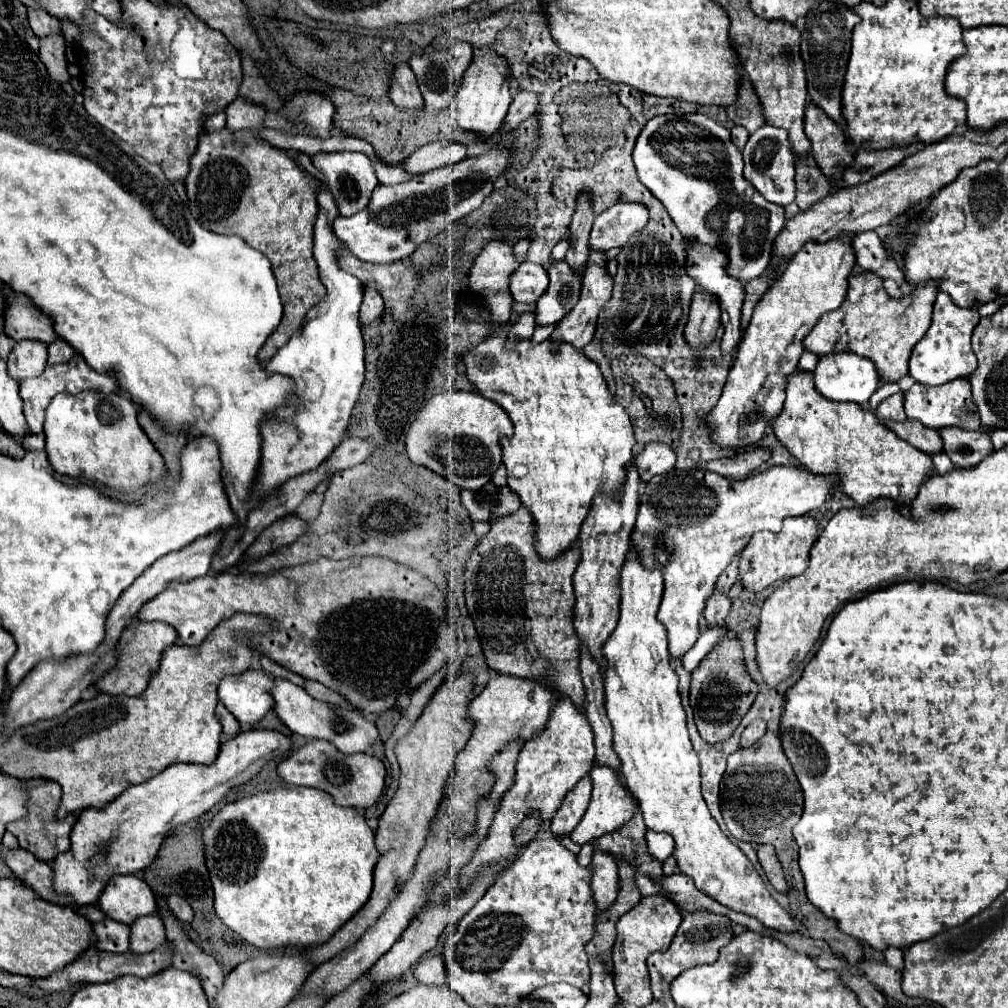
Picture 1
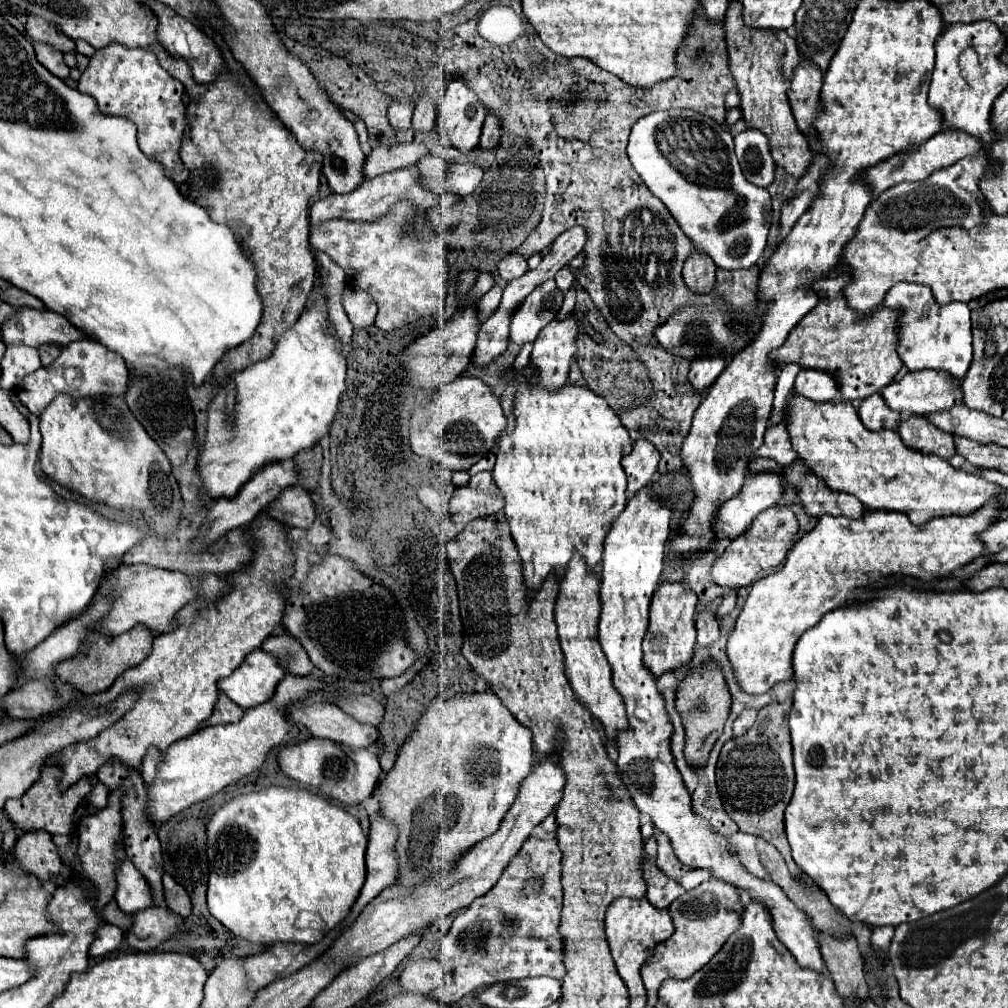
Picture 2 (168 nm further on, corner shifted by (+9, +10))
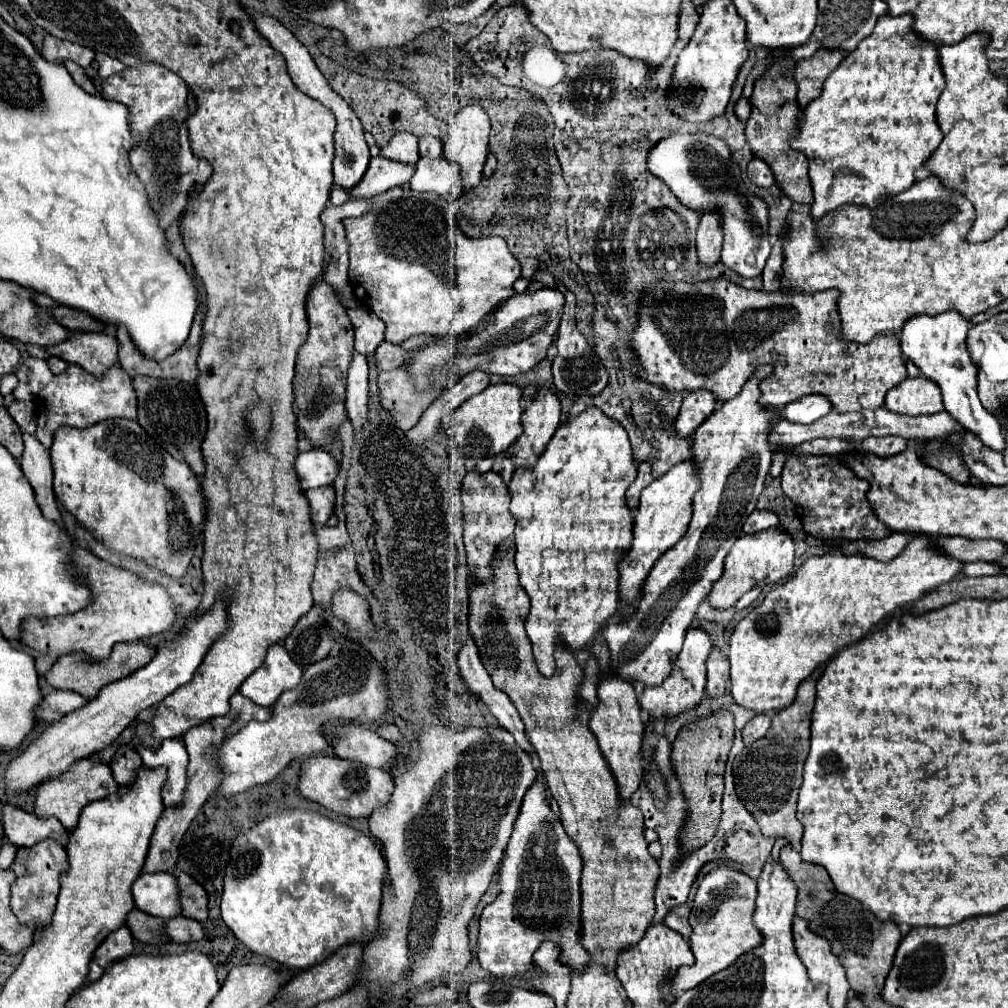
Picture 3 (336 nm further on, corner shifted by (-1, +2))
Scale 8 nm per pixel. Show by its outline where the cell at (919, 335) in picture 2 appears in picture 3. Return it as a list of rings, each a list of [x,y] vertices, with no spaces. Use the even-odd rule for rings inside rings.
[[[947,311],[947,313],[935,315],[935,317],[921,313],[921,315],[911,317],[903,325],[901,349],[903,349],[903,355],[919,367],[923,377],[933,379],[939,385],[939,389],[943,393],[943,405],[949,413],[957,421],[961,421],[961,425],[965,429],[975,433],[987,447],[991,447],[995,451],[1003,451],[1007,445],[1005,445],[1001,427],[997,425],[997,419],[987,409],[983,409],[983,405],[977,397],[979,367],[973,363],[969,347],[967,347],[969,327],[971,327],[971,321],[957,311]]]

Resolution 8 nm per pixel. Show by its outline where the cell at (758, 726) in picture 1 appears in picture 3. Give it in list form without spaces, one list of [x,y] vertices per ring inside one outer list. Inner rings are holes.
[[[761,713],[761,715],[755,715],[755,717],[743,727],[743,741],[745,741],[745,745],[761,739],[761,737],[767,733],[769,727],[771,727],[769,715],[763,715],[763,713]]]

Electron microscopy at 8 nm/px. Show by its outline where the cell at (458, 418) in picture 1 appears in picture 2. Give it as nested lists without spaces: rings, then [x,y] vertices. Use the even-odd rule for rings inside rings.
[[[457,377],[453,383],[439,389],[435,399],[425,407],[415,407],[411,417],[411,449],[417,455],[429,457],[445,469],[469,469],[479,457],[489,453],[507,427],[499,397],[489,385],[477,377]]]

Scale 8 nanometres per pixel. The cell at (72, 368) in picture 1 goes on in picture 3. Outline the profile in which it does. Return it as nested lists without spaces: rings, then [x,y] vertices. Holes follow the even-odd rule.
[[[69,365],[65,369],[65,373],[55,375],[49,381],[49,385],[45,385],[39,391],[39,395],[35,397],[39,415],[49,423],[49,425],[39,425],[35,437],[45,447],[51,447],[53,433],[61,427],[61,423],[73,425],[73,427],[87,427],[91,423],[105,421],[105,419],[115,419],[115,417],[135,419],[135,415],[137,415],[137,395],[135,395],[135,389],[133,389],[131,381],[133,379],[129,377],[129,373],[121,365],[113,365],[111,369],[107,369],[101,379],[87,373],[79,365]]]

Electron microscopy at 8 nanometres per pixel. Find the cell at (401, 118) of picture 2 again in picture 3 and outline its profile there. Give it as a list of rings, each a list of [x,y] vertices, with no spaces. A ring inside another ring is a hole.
[[[399,131],[393,135],[387,147],[381,149],[381,155],[393,161],[401,163],[417,163],[419,161],[419,149],[417,149],[417,137],[407,131]]]

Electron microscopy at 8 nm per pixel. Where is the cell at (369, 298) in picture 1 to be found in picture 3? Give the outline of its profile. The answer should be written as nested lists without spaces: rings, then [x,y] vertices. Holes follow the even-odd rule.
[[[367,307],[347,309],[347,315],[349,315],[353,329],[355,329],[355,349],[365,355],[373,353],[383,341],[383,333],[385,333],[383,319],[377,317]]]

